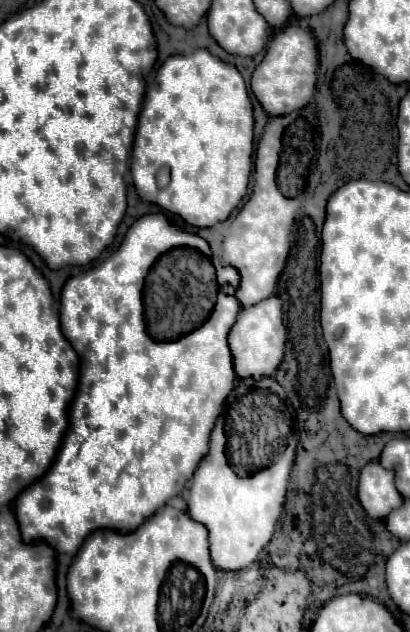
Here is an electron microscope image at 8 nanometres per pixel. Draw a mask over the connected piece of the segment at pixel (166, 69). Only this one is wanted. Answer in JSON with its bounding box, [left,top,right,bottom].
[130,50,252,228]

